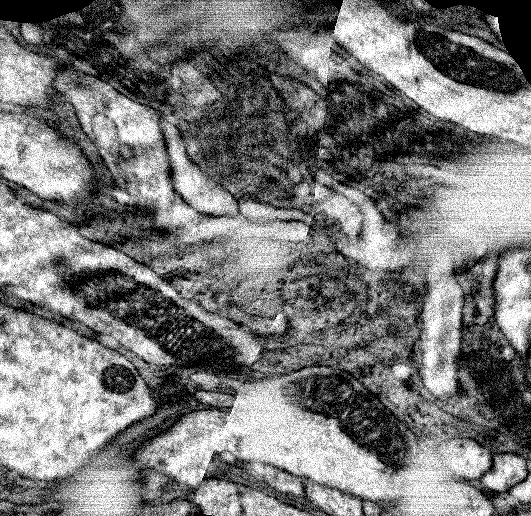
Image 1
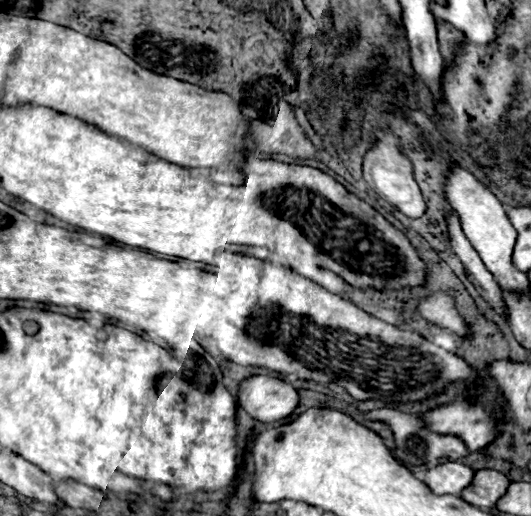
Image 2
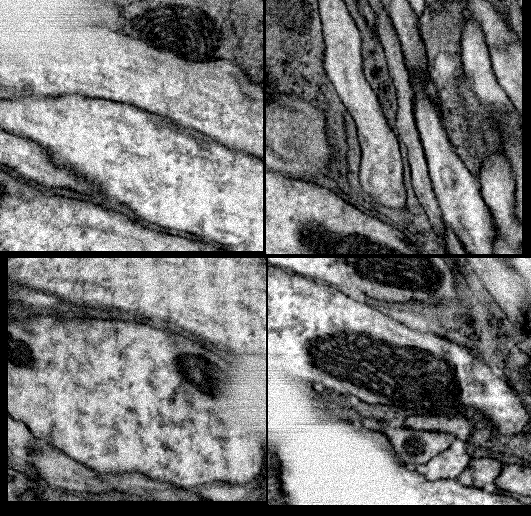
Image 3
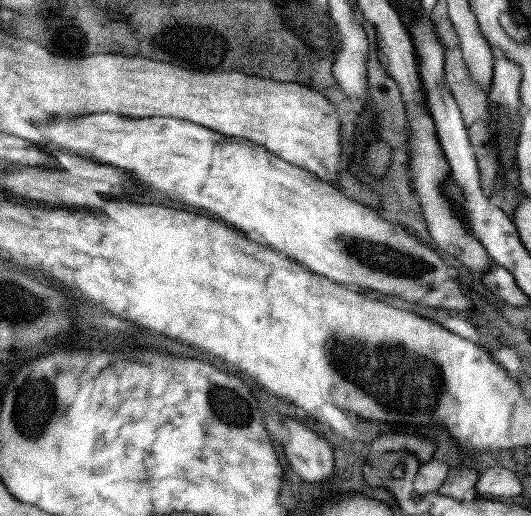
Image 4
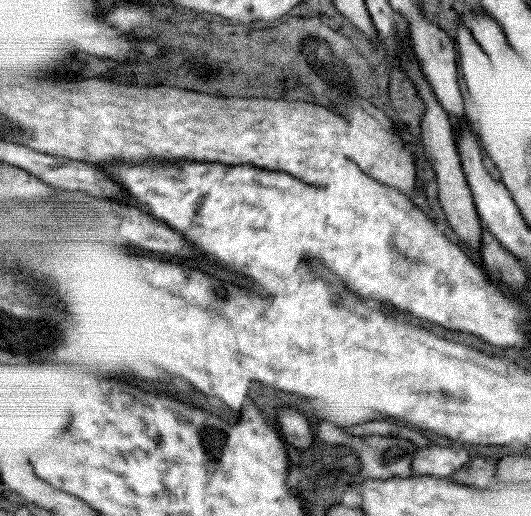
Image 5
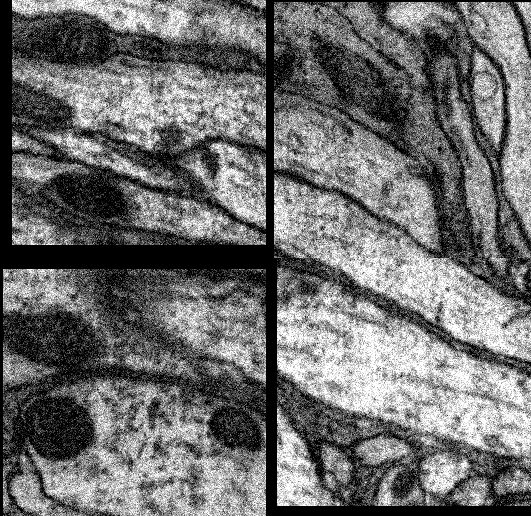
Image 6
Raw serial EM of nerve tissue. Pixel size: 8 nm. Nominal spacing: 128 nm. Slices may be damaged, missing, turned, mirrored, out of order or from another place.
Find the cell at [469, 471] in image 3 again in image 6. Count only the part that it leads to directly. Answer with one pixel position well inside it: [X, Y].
[472, 495]

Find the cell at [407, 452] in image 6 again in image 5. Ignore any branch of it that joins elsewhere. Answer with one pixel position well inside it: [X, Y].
[368, 429]

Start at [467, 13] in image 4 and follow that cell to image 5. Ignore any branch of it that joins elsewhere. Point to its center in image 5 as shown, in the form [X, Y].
[478, 72]

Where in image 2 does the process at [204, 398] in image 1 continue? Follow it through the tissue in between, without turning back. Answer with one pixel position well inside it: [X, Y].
[266, 399]

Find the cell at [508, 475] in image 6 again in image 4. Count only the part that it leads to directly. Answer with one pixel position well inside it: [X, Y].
[499, 482]

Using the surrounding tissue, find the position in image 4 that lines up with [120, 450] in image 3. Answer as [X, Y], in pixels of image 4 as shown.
[107, 492]

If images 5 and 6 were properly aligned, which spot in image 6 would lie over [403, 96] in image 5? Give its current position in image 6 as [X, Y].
[402, 116]

